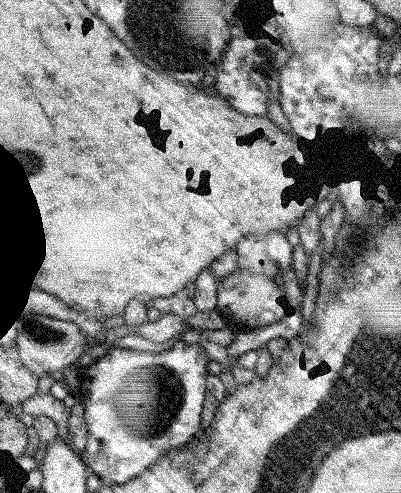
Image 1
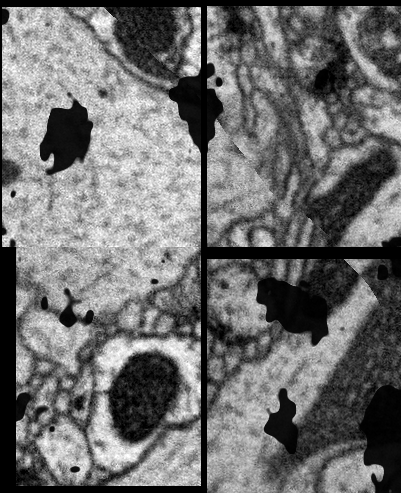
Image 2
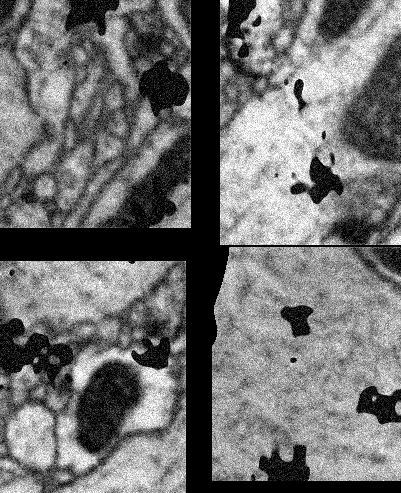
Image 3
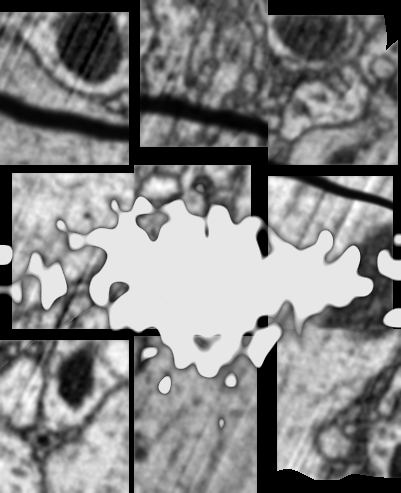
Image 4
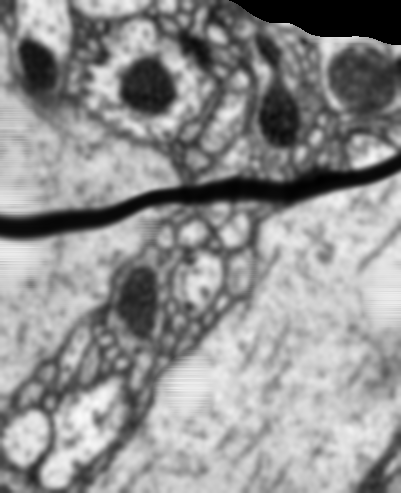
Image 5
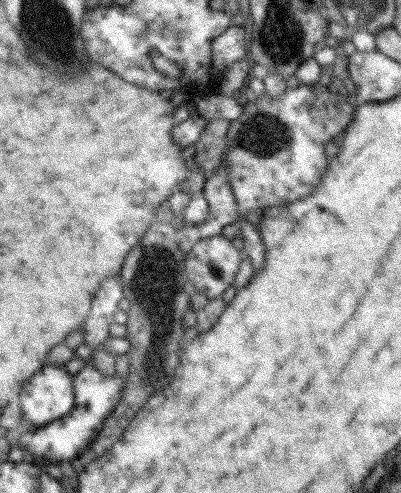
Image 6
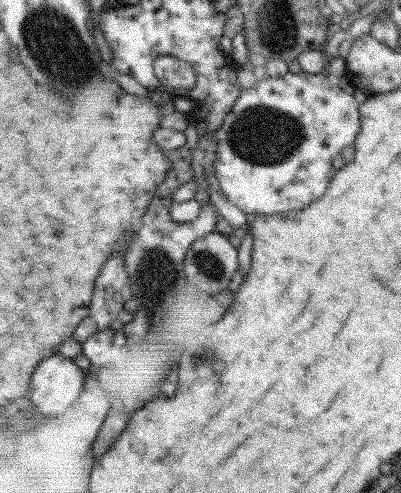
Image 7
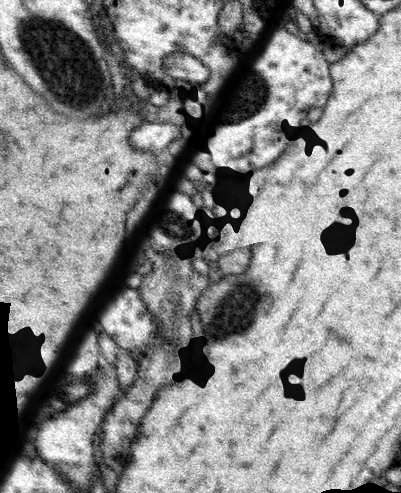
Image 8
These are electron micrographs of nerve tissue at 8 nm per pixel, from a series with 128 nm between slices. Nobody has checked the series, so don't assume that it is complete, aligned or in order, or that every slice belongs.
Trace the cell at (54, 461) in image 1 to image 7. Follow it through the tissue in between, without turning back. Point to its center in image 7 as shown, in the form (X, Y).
(57, 383)

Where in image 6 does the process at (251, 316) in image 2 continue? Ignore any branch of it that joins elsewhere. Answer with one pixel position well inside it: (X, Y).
(212, 264)

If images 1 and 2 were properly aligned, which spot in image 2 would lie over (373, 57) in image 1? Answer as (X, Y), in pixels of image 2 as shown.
(340, 30)

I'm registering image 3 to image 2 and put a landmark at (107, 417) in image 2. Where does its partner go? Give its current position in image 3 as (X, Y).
(75, 418)

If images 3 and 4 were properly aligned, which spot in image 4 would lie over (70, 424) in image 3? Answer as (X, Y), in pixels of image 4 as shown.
(56, 385)

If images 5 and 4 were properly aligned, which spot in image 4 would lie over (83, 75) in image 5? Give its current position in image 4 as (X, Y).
(24, 32)

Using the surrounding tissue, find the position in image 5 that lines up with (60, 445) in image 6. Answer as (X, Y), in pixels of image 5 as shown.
(43, 478)

